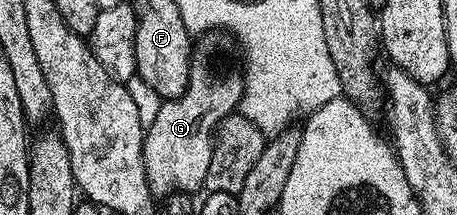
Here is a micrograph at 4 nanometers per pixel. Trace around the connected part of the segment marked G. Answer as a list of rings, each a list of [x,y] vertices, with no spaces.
[[[202,31],[192,40],[190,77],[186,89],[176,99],[163,100],[156,120],[144,132],[144,168],[149,184],[157,196],[163,197],[173,189],[189,193],[199,192],[206,181],[206,168],[210,165],[212,140],[216,126],[239,108],[244,92],[244,65],[238,54],[235,35],[229,31]]]

